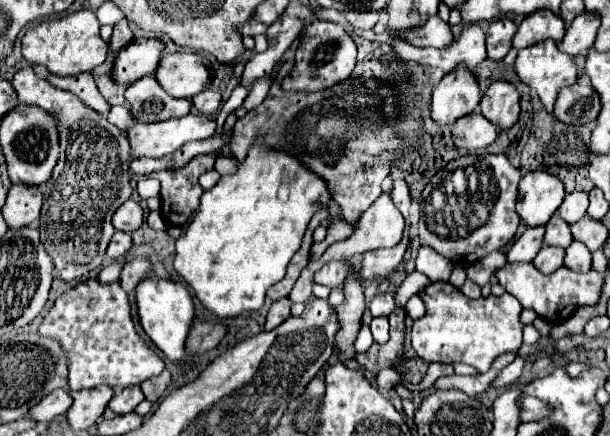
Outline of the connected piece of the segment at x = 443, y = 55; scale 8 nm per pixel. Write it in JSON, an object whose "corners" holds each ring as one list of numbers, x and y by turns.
{"corners":[[471,25,463,29,463,33,451,43,451,47,445,49,419,49,409,43,395,43,387,33,381,35,385,43,391,43,393,49,407,61,415,61,427,67,439,67,445,73,451,73,455,67,465,65,469,71,473,71,481,61,485,61,485,33]]}

